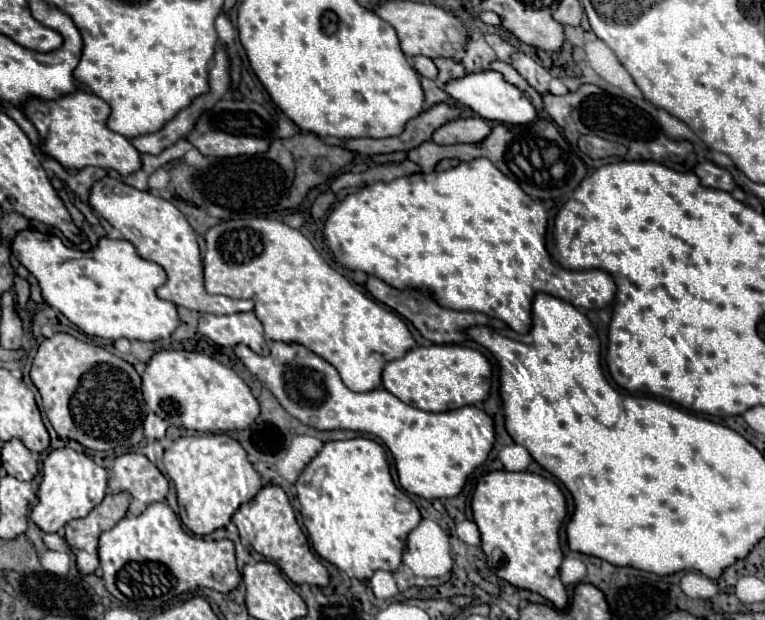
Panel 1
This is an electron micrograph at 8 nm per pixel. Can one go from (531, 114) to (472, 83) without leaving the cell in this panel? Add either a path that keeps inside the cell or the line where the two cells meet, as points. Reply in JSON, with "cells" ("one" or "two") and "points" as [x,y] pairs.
{"cells":"one","points":[[514,110]]}

